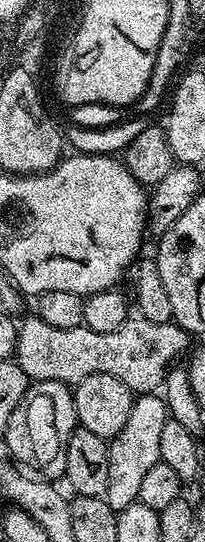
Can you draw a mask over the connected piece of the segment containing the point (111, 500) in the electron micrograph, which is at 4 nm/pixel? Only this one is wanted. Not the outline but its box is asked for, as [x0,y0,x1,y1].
[105,393,170,511]

